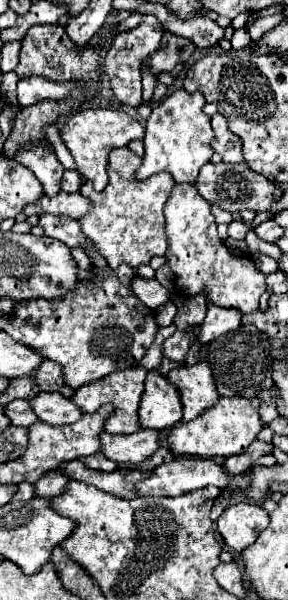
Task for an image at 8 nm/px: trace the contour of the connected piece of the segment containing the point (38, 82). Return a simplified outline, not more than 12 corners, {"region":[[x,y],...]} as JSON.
{"region":[[43,77],[17,83],[21,107],[43,99],[61,99],[73,83],[53,83]]}

